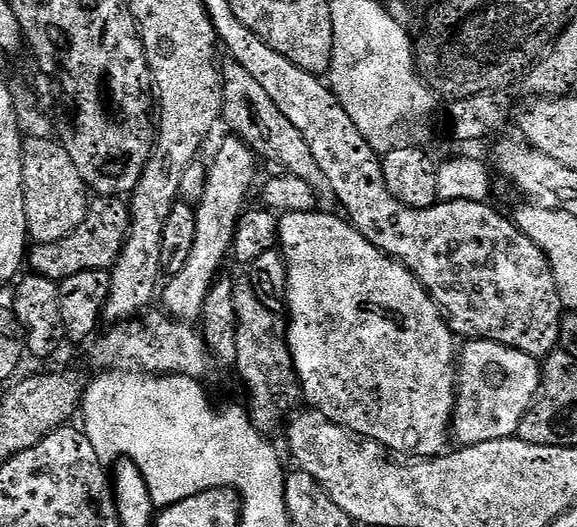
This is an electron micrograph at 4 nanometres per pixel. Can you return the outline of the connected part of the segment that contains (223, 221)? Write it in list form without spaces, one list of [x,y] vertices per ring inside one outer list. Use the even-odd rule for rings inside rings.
[[[234,134],[226,138],[228,140],[215,152],[215,161],[207,168],[205,194],[201,194],[201,202],[195,208],[197,235],[193,241],[193,250],[181,274],[170,277],[161,288],[161,304],[162,300],[164,304],[162,307],[170,315],[188,322],[198,321],[202,317],[209,290],[220,279],[222,272],[219,271],[232,255],[237,222],[245,211],[243,199],[255,180],[255,151]]]

